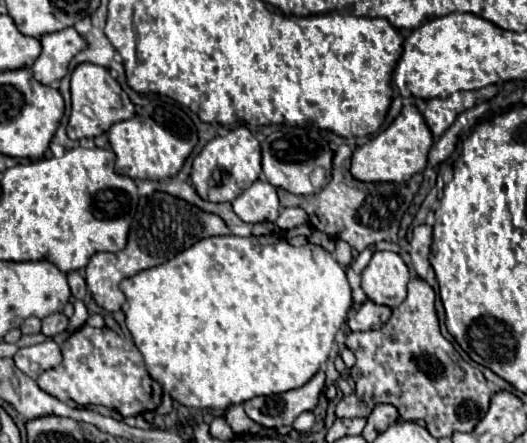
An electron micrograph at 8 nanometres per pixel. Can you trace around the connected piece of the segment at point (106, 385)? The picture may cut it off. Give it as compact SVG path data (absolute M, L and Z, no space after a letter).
M85 324L61 344L61 352L63 362L51 370L45 370L37 378L39 388L57 400L73 400L81 406L111 406L125 418L153 412L161 404L163 390L159 384L153 388L153 380L143 366L141 352L131 340L117 336L113 330L95 330Z

